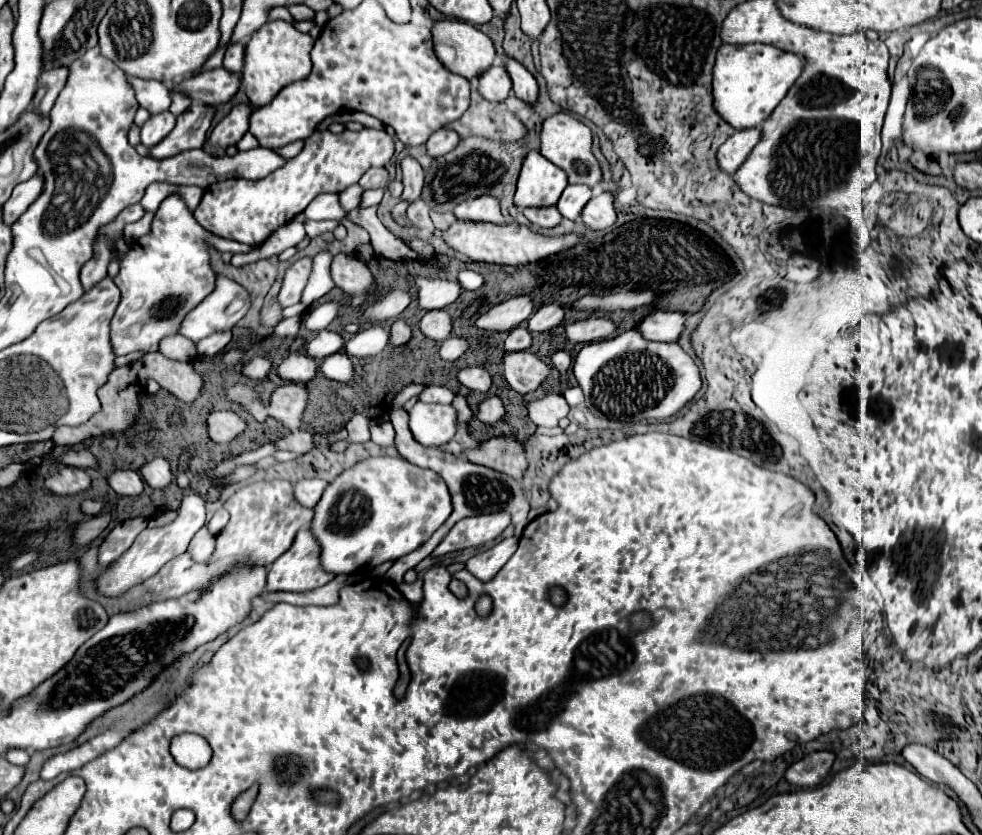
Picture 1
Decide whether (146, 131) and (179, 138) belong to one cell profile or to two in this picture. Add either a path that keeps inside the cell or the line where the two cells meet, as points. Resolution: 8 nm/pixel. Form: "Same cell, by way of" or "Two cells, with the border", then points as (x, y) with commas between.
Two cells, with the border (150, 149), (161, 142), (163, 138), (166, 138), (166, 135), (170, 134), (170, 131), (176, 126), (176, 117)

